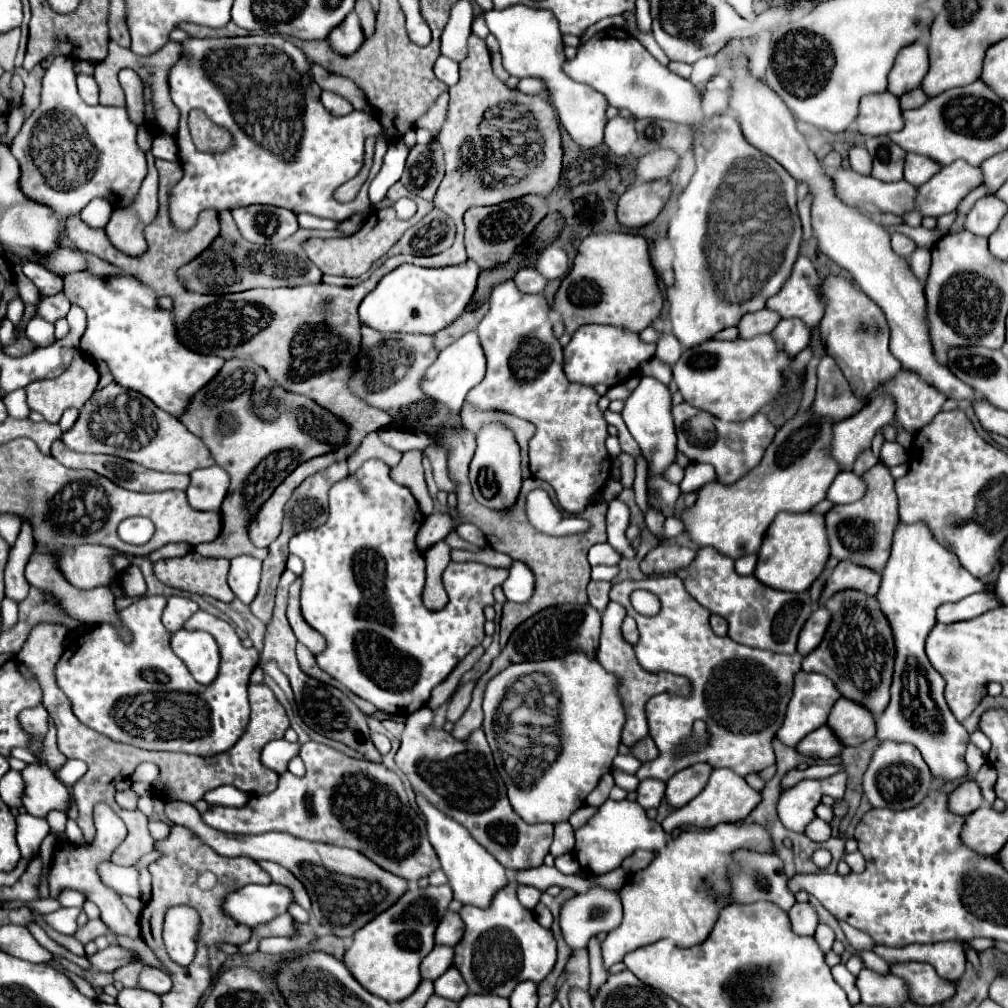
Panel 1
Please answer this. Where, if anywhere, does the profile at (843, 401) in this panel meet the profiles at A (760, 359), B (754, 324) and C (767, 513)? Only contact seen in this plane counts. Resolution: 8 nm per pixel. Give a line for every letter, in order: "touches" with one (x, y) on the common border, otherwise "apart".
A: apart
B: apart
C: touches (822, 415)

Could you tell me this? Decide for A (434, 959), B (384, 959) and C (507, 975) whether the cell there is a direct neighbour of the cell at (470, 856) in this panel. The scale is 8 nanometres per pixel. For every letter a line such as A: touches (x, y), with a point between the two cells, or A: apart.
A: apart
B: touches (451, 889)
C: touches (491, 898)

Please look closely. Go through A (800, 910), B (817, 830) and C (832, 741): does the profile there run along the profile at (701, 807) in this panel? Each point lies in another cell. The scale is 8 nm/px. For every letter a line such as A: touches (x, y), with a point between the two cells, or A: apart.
A: apart
B: apart
C: apart

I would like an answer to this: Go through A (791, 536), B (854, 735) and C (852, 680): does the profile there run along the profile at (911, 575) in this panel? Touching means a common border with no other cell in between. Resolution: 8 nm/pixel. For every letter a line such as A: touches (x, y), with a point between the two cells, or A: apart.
A: apart
B: touches (876, 726)
C: touches (895, 652)

